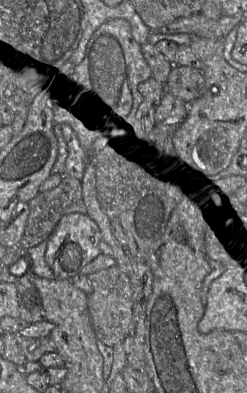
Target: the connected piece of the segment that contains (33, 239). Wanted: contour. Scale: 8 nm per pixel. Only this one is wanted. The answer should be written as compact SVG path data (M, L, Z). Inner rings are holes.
M63 175L62 182L56 188L39 192L29 202L29 207L30 215L24 235L20 241L20 247L26 250L41 244L43 241L48 241L63 216L70 213L87 213L82 191L82 180L69 175Z

